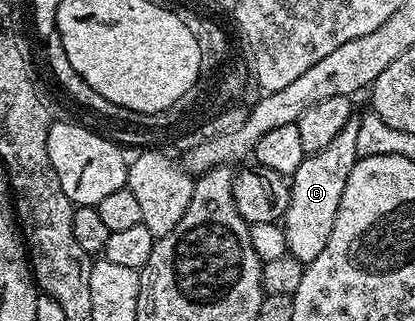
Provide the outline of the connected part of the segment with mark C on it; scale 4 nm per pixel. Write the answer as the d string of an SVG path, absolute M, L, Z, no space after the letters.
M352 116L344 130L331 140L320 152L303 158L300 168L289 179L290 199L280 225L286 231L286 249L289 257L297 262L308 263L320 256L328 236L332 236L332 224L336 224L336 212L340 208L340 196L344 196L344 184L352 176L352 168L358 163L356 152L356 132L360 130L358 118Z

